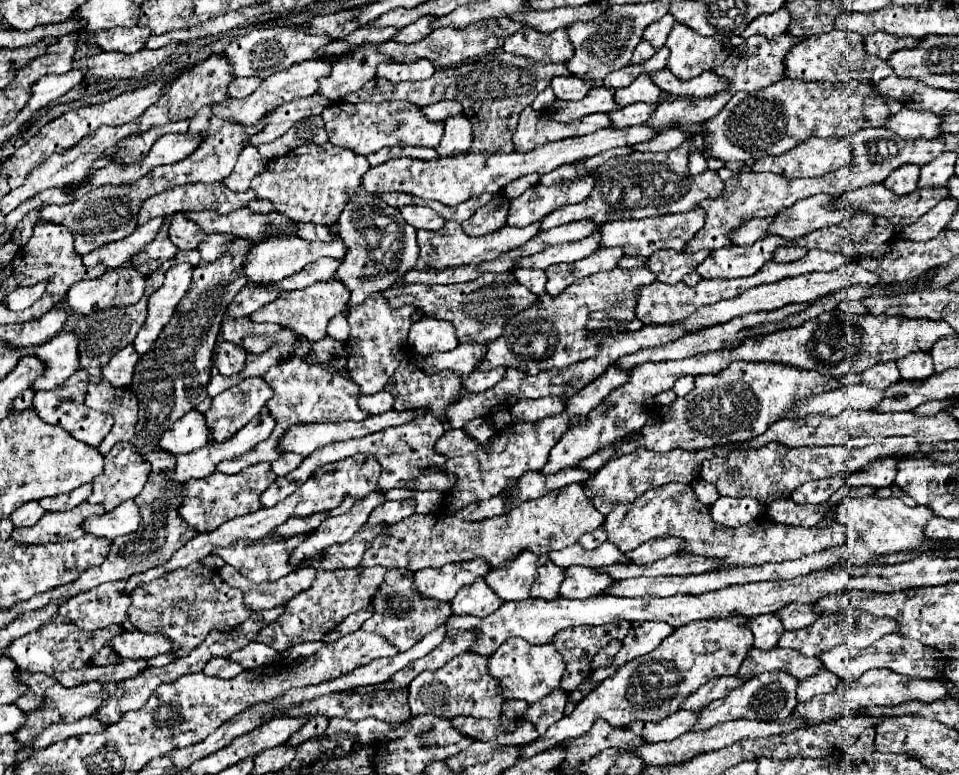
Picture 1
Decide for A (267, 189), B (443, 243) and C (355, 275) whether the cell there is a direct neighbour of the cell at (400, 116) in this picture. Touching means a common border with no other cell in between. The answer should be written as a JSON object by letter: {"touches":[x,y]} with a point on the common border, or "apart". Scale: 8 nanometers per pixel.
{"A":{"touches":[347,148]},"B":"apart","C":"apart"}

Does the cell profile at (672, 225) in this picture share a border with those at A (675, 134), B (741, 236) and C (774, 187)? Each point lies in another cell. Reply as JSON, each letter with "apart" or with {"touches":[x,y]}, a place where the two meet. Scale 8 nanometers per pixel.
{"A":"apart","B":"apart","C":{"touches":[699,229]}}

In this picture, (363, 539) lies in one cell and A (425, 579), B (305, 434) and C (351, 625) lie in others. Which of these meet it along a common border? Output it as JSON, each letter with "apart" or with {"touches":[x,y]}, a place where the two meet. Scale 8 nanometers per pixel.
{"A":"apart","B":"apart","C":"apart"}

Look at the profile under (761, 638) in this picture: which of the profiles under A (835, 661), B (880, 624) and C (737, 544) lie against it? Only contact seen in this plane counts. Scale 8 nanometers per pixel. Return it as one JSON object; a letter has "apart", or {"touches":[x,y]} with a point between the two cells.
{"A":"apart","B":{"touches":[780,637]},"C":"apart"}

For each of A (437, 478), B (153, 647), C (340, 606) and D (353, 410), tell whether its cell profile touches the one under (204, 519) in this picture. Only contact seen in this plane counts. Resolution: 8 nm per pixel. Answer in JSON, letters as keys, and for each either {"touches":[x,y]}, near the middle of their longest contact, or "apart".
{"A":{"touches":[263,491]},"B":"apart","C":"apart","D":{"touches":[242,469]}}

